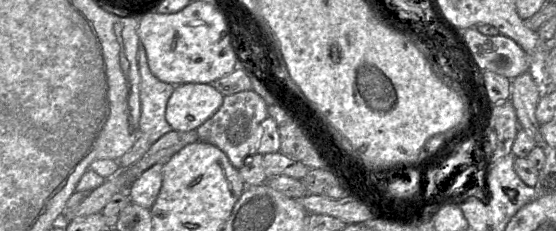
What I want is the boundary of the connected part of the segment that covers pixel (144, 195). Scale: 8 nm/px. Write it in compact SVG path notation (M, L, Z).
M154 164L129 186L128 196L131 202L151 209L162 186L163 164Z

